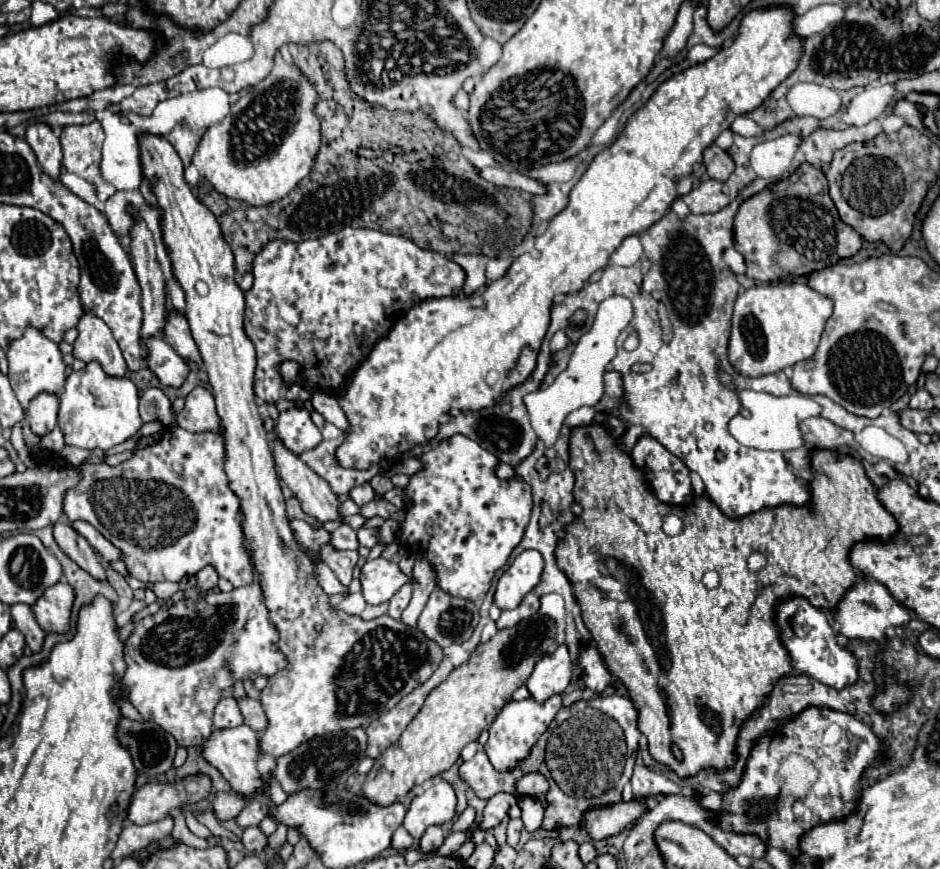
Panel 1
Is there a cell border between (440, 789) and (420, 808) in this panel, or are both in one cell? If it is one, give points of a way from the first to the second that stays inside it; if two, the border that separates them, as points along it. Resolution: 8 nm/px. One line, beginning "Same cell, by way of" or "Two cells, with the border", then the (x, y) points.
Same cell, by way of (437, 801)

